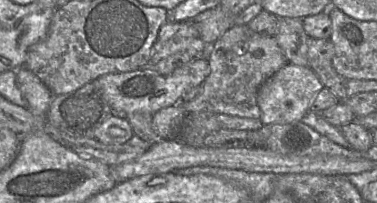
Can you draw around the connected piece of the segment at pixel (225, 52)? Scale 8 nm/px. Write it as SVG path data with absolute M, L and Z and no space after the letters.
M232 25L213 45L209 56L210 73L201 84L201 92L191 101L182 101L188 113L211 112L232 116L260 119L261 110L257 103L260 86L288 61L273 36L263 36L252 31L248 25Z

